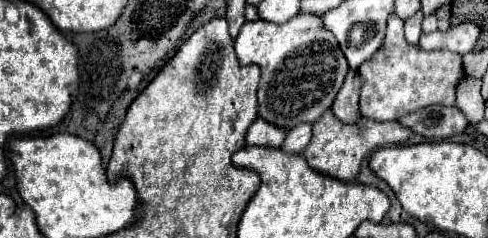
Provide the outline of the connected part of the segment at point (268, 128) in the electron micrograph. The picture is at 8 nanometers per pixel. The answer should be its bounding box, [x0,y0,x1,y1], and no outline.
[246,119,288,147]

